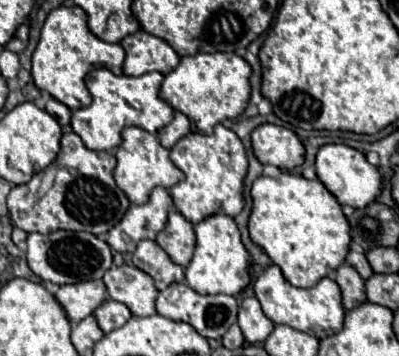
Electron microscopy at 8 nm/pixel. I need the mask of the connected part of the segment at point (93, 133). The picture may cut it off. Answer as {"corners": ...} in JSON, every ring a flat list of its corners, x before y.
{"corners":[[107,68,93,70,87,76,87,88,93,96,91,106,73,112,71,126,73,132,81,136,89,150,115,150,121,144,121,132,127,126,139,126,151,134,159,132,169,120,173,120,175,110,159,96,163,82,161,72,147,72,143,76,115,76]]}

